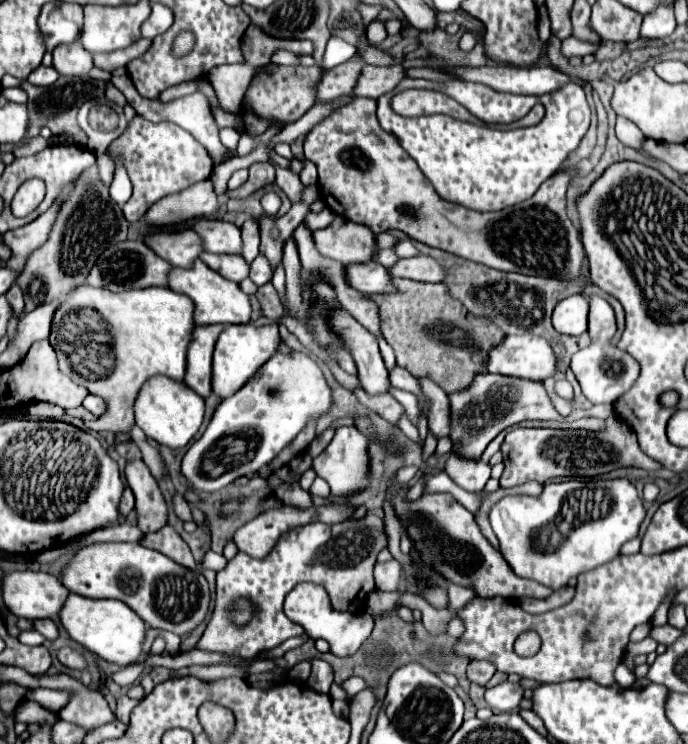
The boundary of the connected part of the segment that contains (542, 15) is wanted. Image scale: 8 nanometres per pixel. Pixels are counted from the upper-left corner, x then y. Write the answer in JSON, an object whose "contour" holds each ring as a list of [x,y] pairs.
{"contour":[[[542,4],[538,8],[538,32],[540,32],[540,40],[548,40],[550,38],[550,16],[548,16],[548,10],[546,10],[546,4]]]}

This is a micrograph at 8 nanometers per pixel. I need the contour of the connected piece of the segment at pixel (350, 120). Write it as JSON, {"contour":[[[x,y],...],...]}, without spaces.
{"contour":[[[356,98],[348,106],[336,110],[320,124],[316,124],[306,134],[304,156],[318,168],[318,188],[324,204],[338,216],[344,216],[352,222],[368,224],[368,228],[372,228],[372,232],[376,234],[392,228],[402,230],[412,240],[504,272],[556,276],[564,280],[578,280],[582,276],[584,250],[580,234],[566,216],[566,188],[570,184],[572,170],[556,172],[538,188],[538,192],[530,200],[516,206],[504,208],[500,212],[468,210],[460,204],[446,202],[436,194],[432,184],[420,172],[418,164],[404,152],[398,140],[380,128],[376,118],[376,100],[372,98]]]}

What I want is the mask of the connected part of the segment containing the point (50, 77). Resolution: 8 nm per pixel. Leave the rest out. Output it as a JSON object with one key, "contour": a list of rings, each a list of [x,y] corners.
{"contour":[[[38,66],[26,80],[28,80],[30,84],[36,84],[36,86],[50,86],[50,84],[56,82],[56,78],[58,78],[58,72],[56,72],[52,66],[50,66],[50,68]]]}

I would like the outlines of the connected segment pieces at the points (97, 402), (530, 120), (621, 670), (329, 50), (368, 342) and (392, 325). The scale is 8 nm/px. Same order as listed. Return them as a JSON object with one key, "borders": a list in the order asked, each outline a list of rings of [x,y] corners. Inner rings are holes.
{"borders":[[[[88,394],[86,400],[84,400],[84,408],[90,410],[96,417],[102,416],[106,412],[106,402],[102,400],[102,396],[94,396],[94,394]]],[[[536,104],[524,118],[520,118],[520,120],[516,120],[516,122],[512,122],[508,128],[522,128],[522,126],[532,126],[532,124],[538,124],[540,120],[542,120],[542,116],[544,116],[544,106],[542,104]]],[[[624,664],[618,666],[614,678],[616,678],[616,682],[618,682],[622,688],[630,688],[630,686],[634,684],[634,680],[636,680],[636,676],[634,676],[634,674],[624,666]]],[[[330,36],[324,52],[324,70],[330,70],[356,54],[356,48],[338,36]]],[[[342,306],[336,308],[336,316],[332,318],[332,328],[336,328],[340,336],[344,336],[344,344],[348,344],[348,352],[356,362],[362,388],[368,394],[378,394],[382,392],[382,388],[388,388],[388,370],[380,356],[376,338],[362,324],[358,324]]],[[[394,278],[394,294],[368,296],[380,314],[380,332],[396,354],[396,364],[412,376],[434,380],[446,394],[466,388],[476,372],[484,372],[482,360],[494,344],[504,340],[504,334],[488,320],[476,318],[448,294],[448,288],[438,284]],[[420,318],[426,318],[424,322]]]]}

